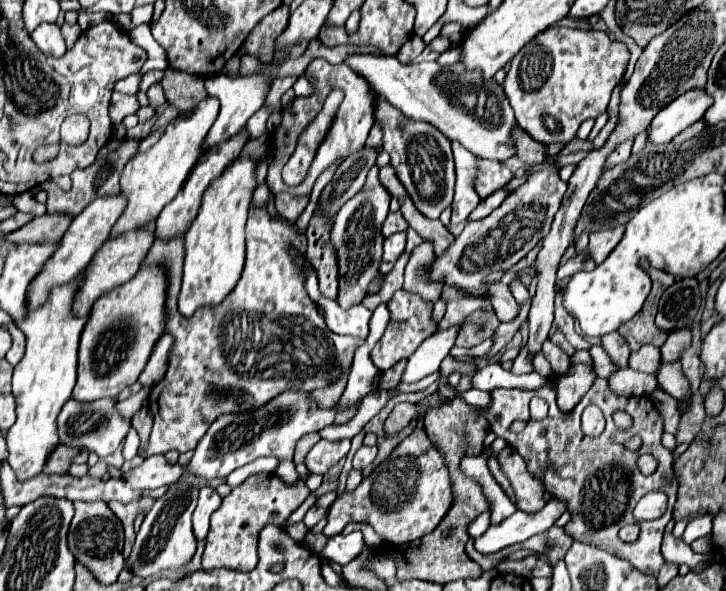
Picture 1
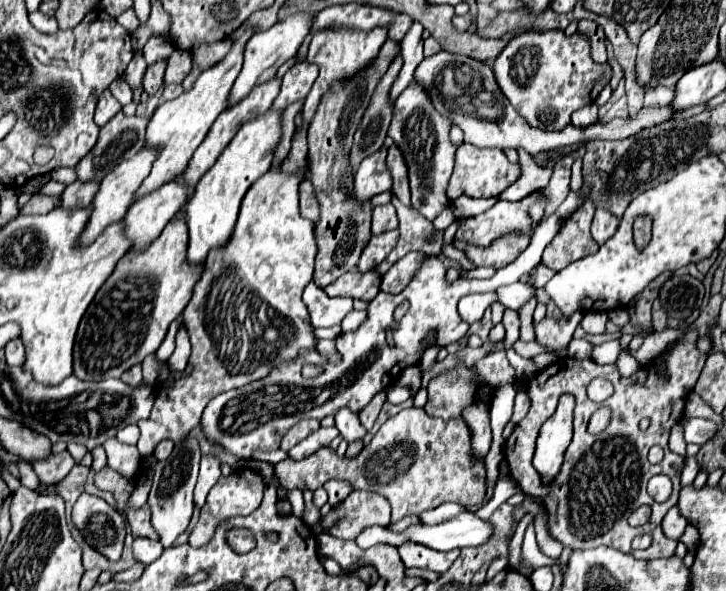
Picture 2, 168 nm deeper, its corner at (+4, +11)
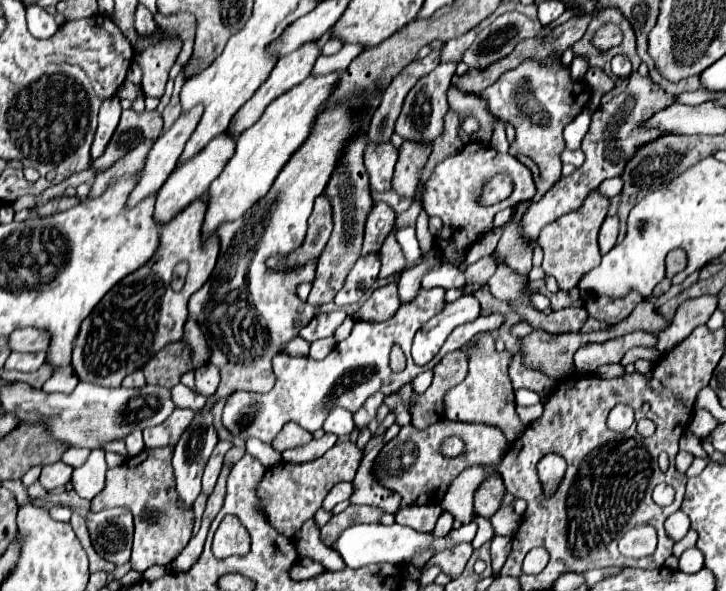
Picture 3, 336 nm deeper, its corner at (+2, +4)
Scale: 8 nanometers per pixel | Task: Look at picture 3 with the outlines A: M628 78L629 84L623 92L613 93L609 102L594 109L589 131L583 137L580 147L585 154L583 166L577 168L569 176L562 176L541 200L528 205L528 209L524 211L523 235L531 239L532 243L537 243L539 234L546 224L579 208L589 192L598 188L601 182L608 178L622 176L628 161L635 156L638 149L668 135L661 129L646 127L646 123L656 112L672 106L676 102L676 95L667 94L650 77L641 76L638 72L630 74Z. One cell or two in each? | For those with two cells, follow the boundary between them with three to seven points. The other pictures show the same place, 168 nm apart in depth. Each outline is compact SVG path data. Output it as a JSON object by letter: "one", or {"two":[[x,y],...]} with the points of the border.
{"A":"one"}

